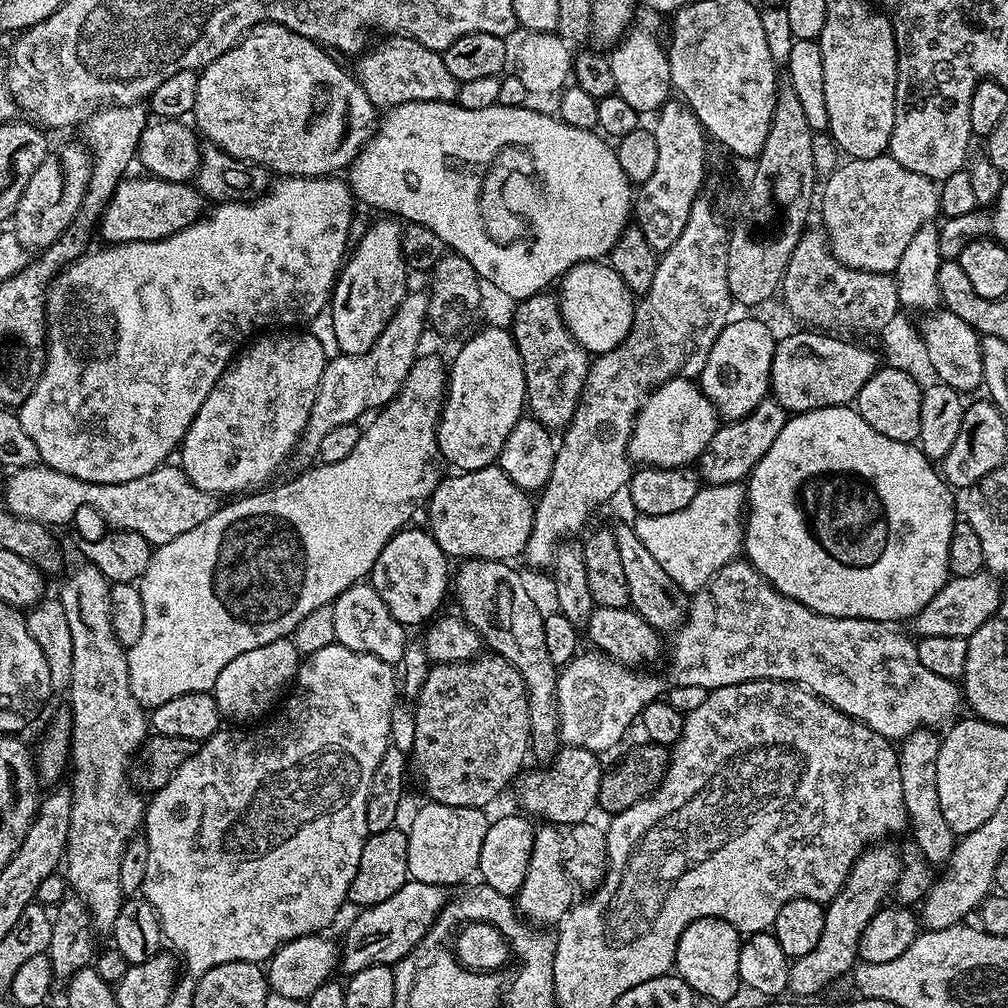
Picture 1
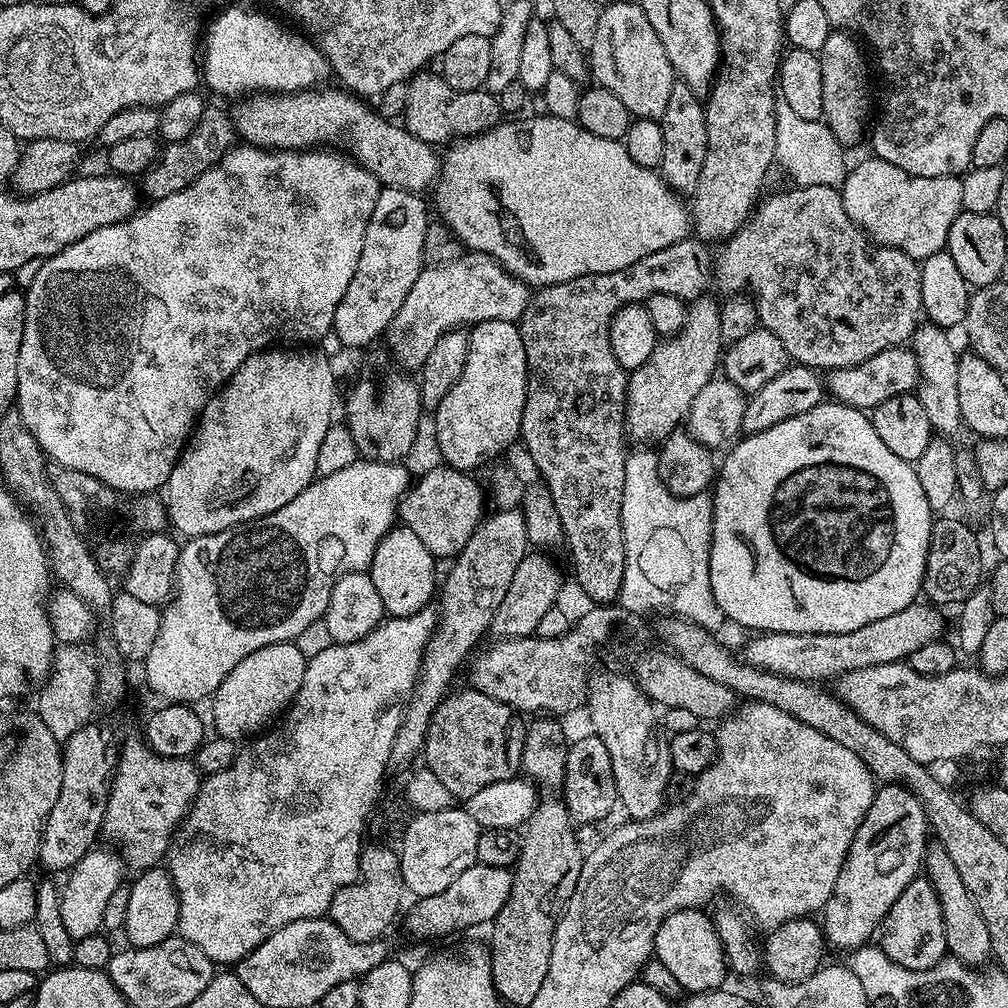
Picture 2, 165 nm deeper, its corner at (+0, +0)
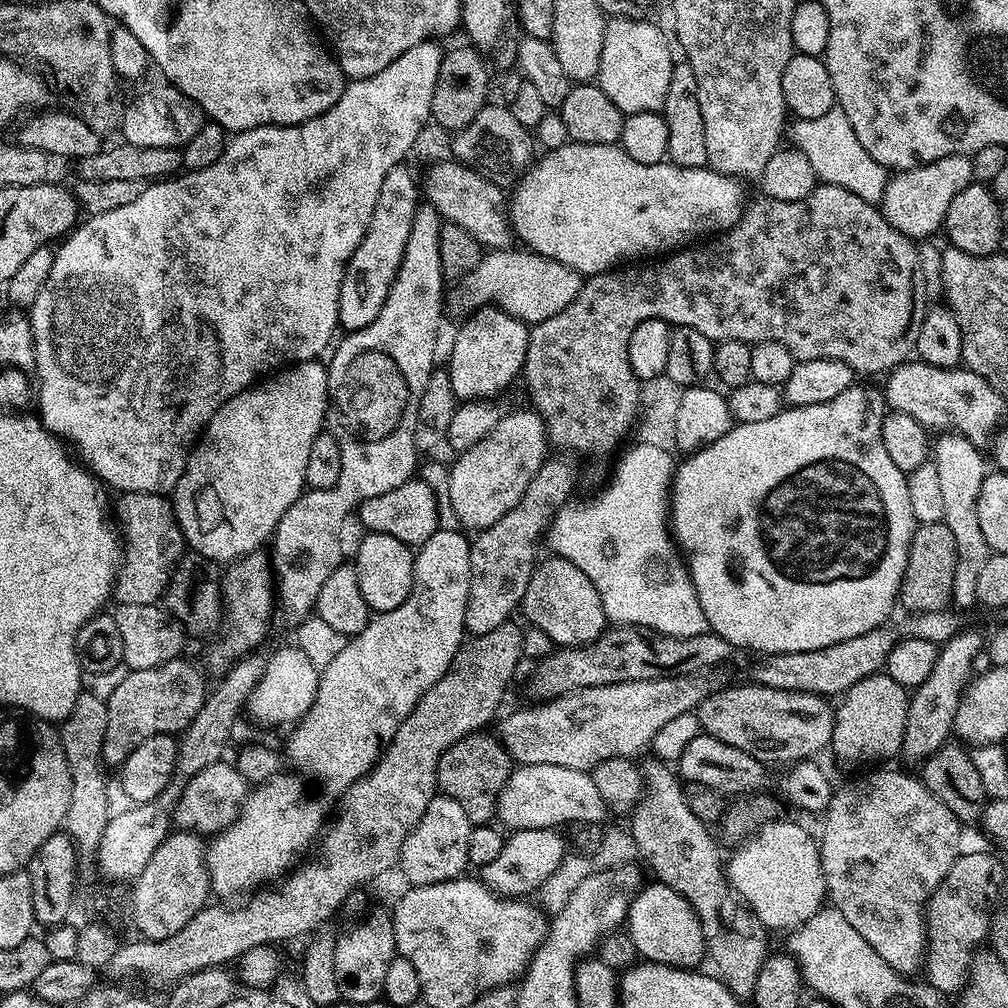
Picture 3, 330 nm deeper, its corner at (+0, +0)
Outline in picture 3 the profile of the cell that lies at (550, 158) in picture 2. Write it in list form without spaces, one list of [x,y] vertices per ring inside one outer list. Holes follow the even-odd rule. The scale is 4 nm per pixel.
[[[569,142],[560,149],[545,151],[542,156],[520,177],[511,189],[512,196],[510,192],[507,210],[515,239],[519,243],[521,240],[524,243],[521,245],[537,256],[562,262],[562,266],[573,268],[588,278],[635,261],[632,260],[635,256],[652,256],[655,252],[671,254],[683,250],[713,234],[729,232],[744,217],[745,185],[733,176],[723,176],[707,166],[679,168],[671,162],[634,162],[634,158],[616,144]]]

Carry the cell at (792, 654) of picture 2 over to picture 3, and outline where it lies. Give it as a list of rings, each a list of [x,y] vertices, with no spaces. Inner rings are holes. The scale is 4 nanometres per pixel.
[[[709,670],[697,672],[695,675],[627,680],[621,684],[581,688],[579,692],[570,692],[566,696],[557,696],[555,700],[537,703],[537,708],[520,708],[517,712],[510,713],[504,721],[499,721],[501,724],[498,736],[517,765],[564,766],[567,769],[587,772],[610,758],[639,757],[639,752],[651,745],[652,740],[668,722],[679,715],[695,713],[704,699],[729,687],[729,684],[730,680],[724,670]]]

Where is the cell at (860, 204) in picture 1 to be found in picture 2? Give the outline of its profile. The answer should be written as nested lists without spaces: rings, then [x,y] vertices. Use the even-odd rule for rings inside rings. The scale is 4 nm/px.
[[[869,158],[848,172],[840,188],[840,197],[846,206],[846,214],[850,214],[869,240],[902,250],[902,254],[910,254],[910,258],[923,262],[930,254],[945,251],[950,226],[954,226],[954,218],[962,211],[962,179],[958,176],[922,178],[898,170],[898,166],[890,166],[890,162]]]

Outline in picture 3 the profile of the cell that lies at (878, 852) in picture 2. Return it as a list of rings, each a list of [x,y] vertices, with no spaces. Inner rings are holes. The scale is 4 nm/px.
[[[972,626],[965,627],[964,631],[939,645],[940,653],[934,662],[934,670],[930,670],[930,678],[926,678],[926,682],[922,682],[911,693],[909,713],[906,714],[902,756],[913,766],[919,765],[927,756],[949,743],[956,726],[956,710],[964,697],[965,688],[974,676],[974,658],[982,655],[985,648],[985,633],[975,632]]]

